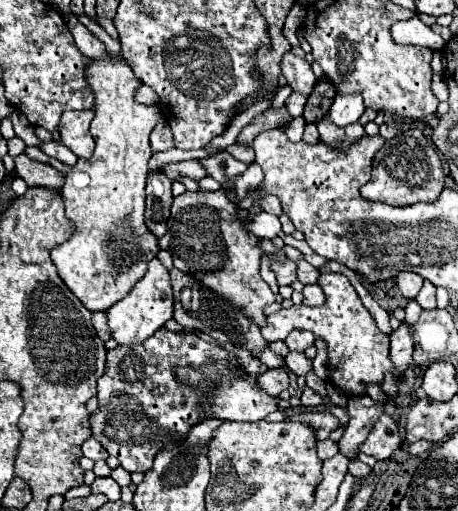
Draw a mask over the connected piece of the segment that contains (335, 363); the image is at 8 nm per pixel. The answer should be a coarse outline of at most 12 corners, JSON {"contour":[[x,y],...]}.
{"contour":[[342,273],[326,303],[266,317],[266,341],[308,329],[328,343],[328,379],[364,395],[392,369],[382,333]]}

